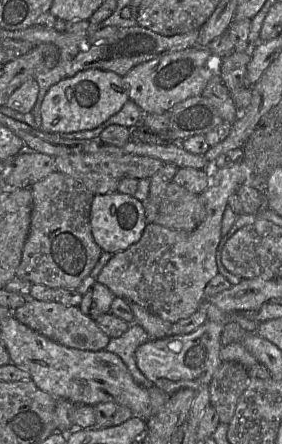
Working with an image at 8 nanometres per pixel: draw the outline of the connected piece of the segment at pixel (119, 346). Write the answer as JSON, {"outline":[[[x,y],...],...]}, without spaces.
{"outline":[[[131,323],[129,329],[123,335],[117,338],[110,338],[107,347],[104,349],[120,357],[133,379],[145,388],[152,387],[153,383],[137,367],[135,351],[141,344],[150,340],[143,327],[136,323]]]}

